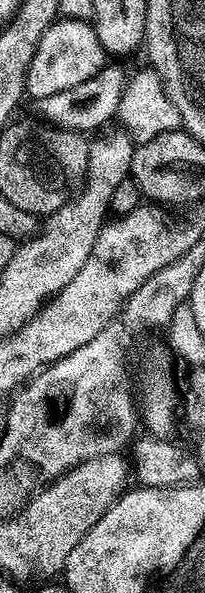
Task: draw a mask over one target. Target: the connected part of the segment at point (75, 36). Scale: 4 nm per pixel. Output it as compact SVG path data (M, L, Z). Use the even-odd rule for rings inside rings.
M58 18L43 33L35 49L35 57L31 61L29 72L25 75L28 98L40 101L55 93L63 93L63 89L75 89L75 85L91 81L91 77L95 77L95 73L99 73L106 63L107 53L92 22L84 19Z

